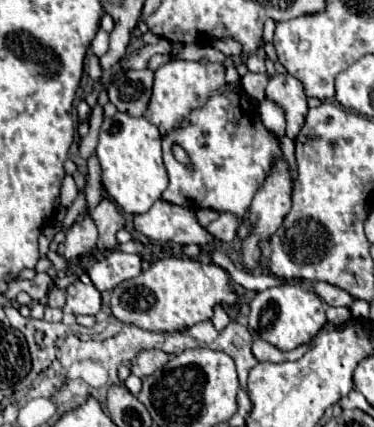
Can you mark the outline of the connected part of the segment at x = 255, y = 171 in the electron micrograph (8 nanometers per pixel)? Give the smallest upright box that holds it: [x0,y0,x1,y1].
[163,85,281,215]

